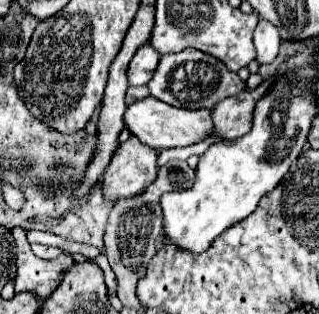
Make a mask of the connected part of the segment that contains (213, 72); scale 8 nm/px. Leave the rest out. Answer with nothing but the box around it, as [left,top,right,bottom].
[148,49,244,109]

